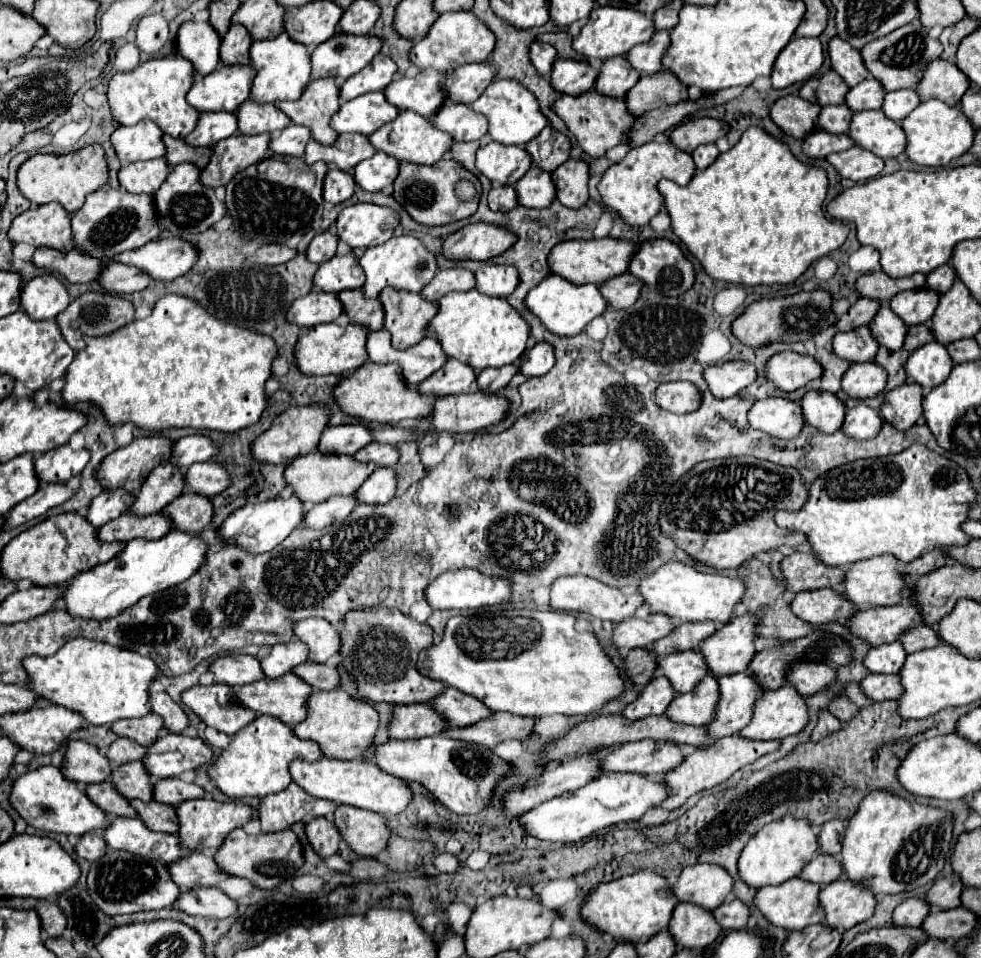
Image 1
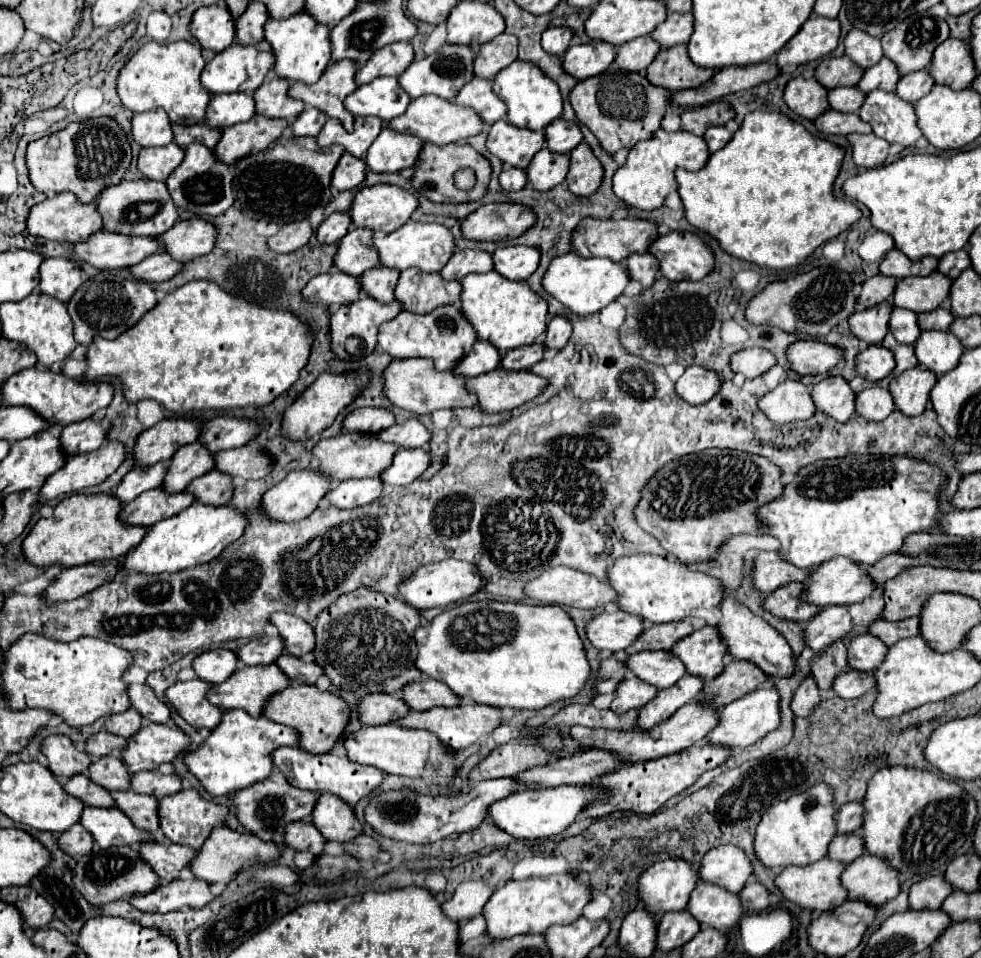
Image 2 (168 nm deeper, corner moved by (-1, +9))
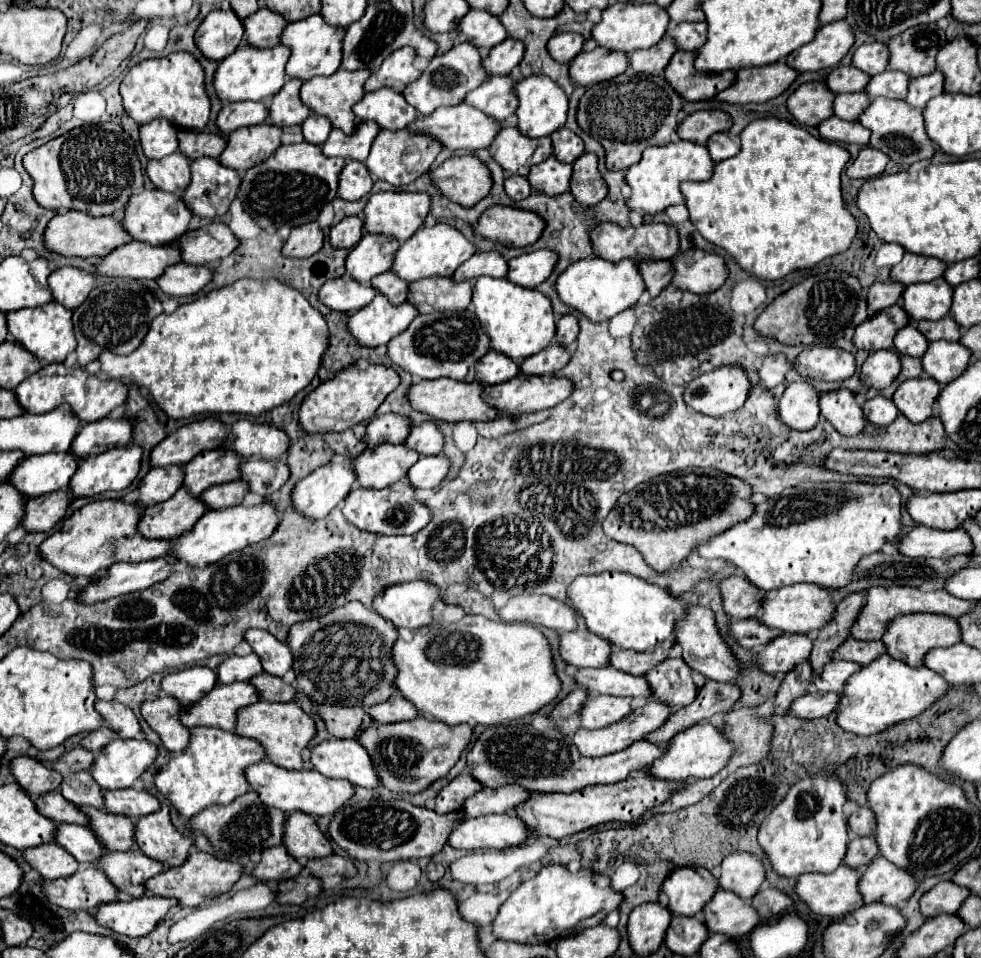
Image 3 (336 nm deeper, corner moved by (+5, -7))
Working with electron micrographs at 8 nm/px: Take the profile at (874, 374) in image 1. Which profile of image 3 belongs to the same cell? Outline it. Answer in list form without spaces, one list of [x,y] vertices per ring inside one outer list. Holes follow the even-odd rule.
[[[896,350],[870,352],[862,366],[862,380],[874,388],[886,388],[900,374],[900,356]]]

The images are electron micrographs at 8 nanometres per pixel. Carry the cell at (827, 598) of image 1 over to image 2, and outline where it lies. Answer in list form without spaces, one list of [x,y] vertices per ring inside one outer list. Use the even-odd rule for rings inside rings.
[[[790,582],[778,590],[774,590],[764,600],[764,608],[780,618],[796,620],[798,624],[806,626],[808,620],[812,620],[818,614],[818,606],[804,600],[804,584]]]

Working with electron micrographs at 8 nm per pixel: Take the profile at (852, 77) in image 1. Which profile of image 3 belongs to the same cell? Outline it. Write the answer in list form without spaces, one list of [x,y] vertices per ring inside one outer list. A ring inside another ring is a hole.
[[[870,42],[856,48],[852,64],[870,76],[880,74],[888,68],[888,44],[886,42]]]

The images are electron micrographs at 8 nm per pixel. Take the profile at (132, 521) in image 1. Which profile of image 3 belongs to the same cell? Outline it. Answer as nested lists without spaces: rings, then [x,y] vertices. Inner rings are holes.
[[[182,486],[170,500],[148,506],[138,530],[146,538],[180,538],[184,532],[194,528],[204,512],[208,512],[208,506]]]

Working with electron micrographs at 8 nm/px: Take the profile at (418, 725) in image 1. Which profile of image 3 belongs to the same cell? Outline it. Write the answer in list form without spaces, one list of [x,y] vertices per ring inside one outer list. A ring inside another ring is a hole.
[[[316,704],[314,712],[324,720],[326,730],[334,738],[356,738],[370,724],[370,716],[362,708]]]

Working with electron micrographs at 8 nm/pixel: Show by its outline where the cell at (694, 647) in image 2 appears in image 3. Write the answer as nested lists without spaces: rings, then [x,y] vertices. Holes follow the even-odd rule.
[[[668,658],[656,668],[644,674],[652,698],[674,708],[684,708],[696,698],[696,684],[692,682],[692,670],[682,662],[682,658]]]

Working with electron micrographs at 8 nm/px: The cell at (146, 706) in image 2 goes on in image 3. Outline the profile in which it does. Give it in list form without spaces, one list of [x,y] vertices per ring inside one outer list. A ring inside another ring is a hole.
[[[98,700],[94,706],[96,706],[96,712],[102,716],[104,724],[112,728],[112,732],[116,732],[120,738],[140,738],[142,736],[136,716],[124,704],[114,702],[114,700],[112,702]]]

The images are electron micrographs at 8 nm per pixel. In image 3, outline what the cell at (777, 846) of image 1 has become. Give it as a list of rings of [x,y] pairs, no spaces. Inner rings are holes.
[[[836,774],[808,776],[790,786],[784,800],[766,816],[758,832],[772,868],[782,876],[800,876],[806,872],[834,872],[848,848],[848,820],[844,814],[846,782]]]

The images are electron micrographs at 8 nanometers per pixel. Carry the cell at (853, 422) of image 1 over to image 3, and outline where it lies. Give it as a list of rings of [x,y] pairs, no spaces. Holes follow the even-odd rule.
[[[876,396],[876,398],[864,402],[864,414],[866,414],[868,422],[872,422],[876,426],[888,426],[896,420],[896,416],[900,412],[898,412],[896,404],[890,398]]]

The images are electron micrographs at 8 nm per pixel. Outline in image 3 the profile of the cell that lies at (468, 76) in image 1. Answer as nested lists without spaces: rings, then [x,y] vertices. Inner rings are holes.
[[[506,38],[502,44],[498,44],[488,52],[488,56],[484,58],[484,68],[488,70],[490,76],[510,74],[520,64],[522,58],[524,58],[524,42]]]

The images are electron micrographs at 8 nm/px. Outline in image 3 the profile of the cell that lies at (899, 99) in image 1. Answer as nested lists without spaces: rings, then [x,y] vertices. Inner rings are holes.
[[[934,70],[932,74],[914,78],[910,82],[906,100],[908,100],[908,104],[912,104],[916,108],[924,108],[930,98],[934,98],[942,92],[944,92],[944,76],[942,76],[940,70]]]

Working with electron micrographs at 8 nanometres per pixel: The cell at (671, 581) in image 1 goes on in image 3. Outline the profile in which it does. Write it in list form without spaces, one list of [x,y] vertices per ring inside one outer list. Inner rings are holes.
[[[602,572],[578,576],[568,586],[568,598],[586,628],[622,650],[648,652],[674,636],[674,622],[684,618],[684,602],[648,580],[626,572]]]

